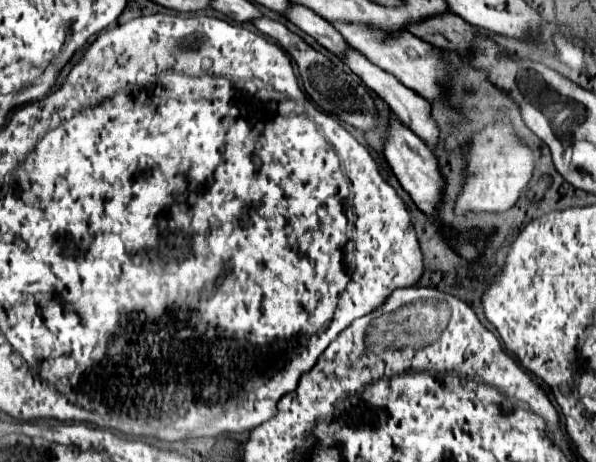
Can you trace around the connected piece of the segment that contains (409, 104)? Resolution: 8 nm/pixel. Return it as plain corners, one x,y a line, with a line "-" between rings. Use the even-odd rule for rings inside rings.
353,47
345,49
343,53
339,53
339,59
341,59
371,91
375,91
375,93
389,105
389,109
391,109
413,133
417,133
421,139
425,139
425,141
429,141
429,143
433,143
433,145
437,143
439,133
437,133
437,127
435,127
433,119
429,117
429,103
427,103
425,97
421,97
421,95
415,93
413,89
405,87
395,75
391,75
391,73
379,69
377,65
373,65
363,53
359,53
359,51
353,49

